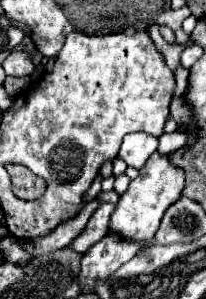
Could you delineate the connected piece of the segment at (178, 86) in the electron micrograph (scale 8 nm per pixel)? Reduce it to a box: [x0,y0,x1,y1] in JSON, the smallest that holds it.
[173,64,189,98]

